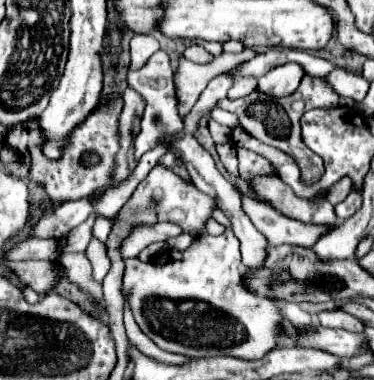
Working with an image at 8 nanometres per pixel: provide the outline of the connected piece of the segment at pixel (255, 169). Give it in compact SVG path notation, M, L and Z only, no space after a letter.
M238 149L238 171L240 171L242 179L250 181L254 175L270 175L272 167L264 157L260 157L248 149Z

